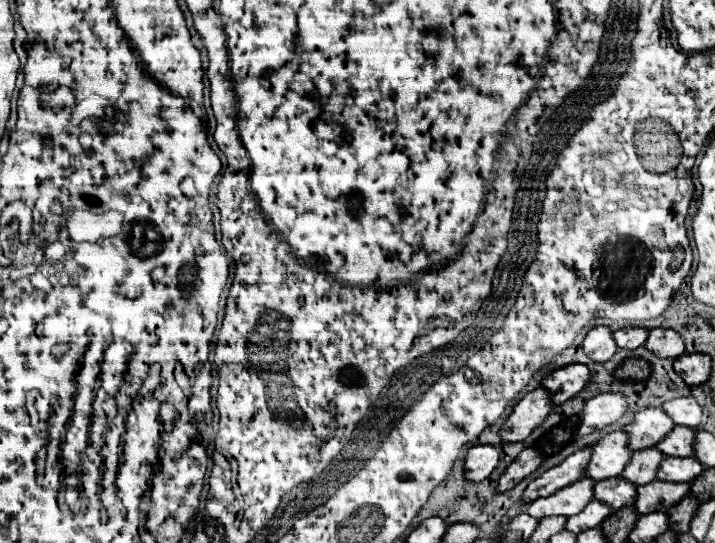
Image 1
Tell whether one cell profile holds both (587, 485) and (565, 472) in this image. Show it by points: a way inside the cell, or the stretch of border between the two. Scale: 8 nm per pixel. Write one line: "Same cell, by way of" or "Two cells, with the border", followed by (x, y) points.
Two cells, with the border (528, 505), (542, 497), (553, 495), (561, 490), (561, 488), (565, 488), (565, 486), (569, 486), (569, 484), (573, 484), (573, 482), (584, 477)

